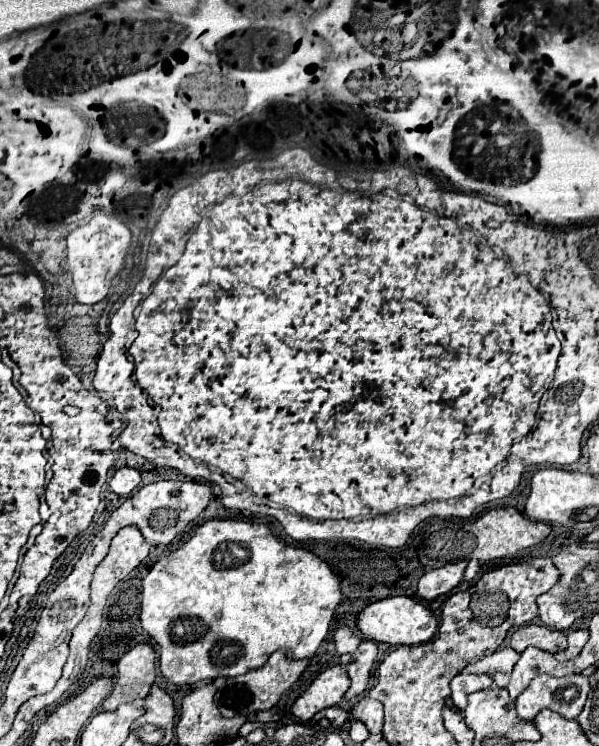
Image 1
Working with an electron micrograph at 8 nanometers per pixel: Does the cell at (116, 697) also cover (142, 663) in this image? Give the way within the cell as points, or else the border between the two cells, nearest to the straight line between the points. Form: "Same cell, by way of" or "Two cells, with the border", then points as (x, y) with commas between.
Same cell, by way of (131, 679)

